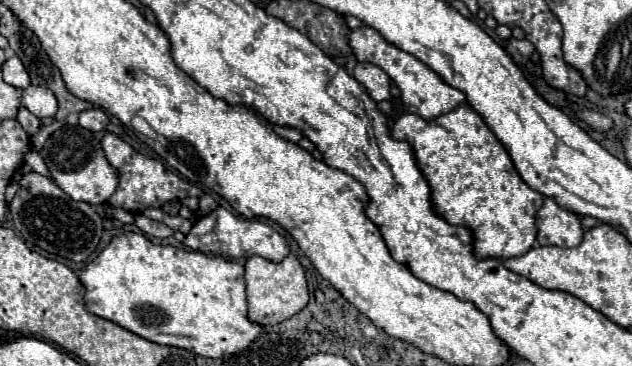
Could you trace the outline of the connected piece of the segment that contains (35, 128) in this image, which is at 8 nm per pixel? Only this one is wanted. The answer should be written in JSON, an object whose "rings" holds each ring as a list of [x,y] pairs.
{"rings":[[[20,108],[20,112],[18,112],[18,118],[16,118],[16,120],[22,124],[22,128],[24,128],[30,136],[38,134],[38,132],[40,132],[40,128],[42,128],[42,122],[40,122],[32,112],[28,112],[26,108]]]}

